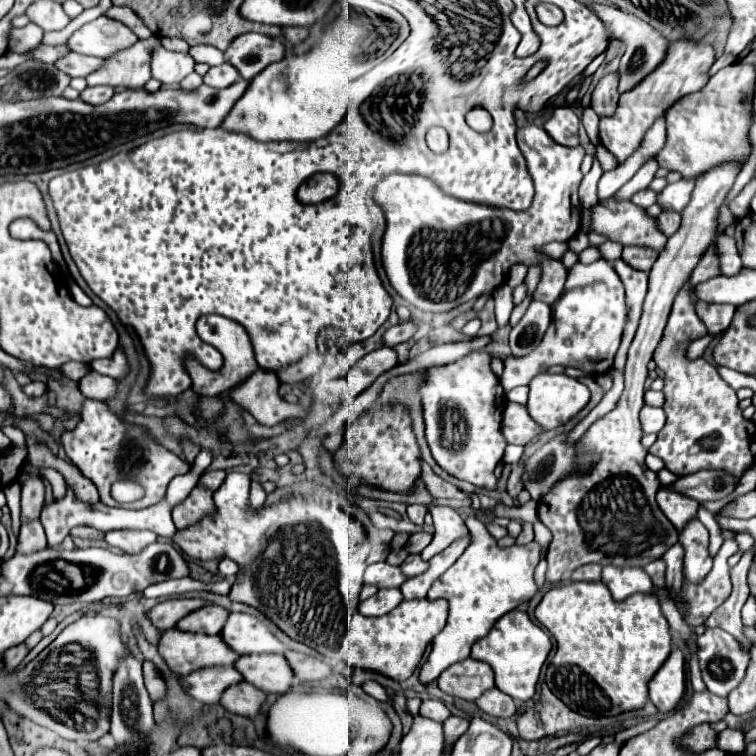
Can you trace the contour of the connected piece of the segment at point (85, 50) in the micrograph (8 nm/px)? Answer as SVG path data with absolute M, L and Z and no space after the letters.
M102 15L96 21L80 27L70 37L68 47L74 53L106 59L110 55L116 55L122 49L132 47L136 41L138 41L138 37L134 35L134 31L130 31L126 25Z

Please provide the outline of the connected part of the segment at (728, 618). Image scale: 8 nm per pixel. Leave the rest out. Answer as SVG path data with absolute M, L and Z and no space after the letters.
M744 553L744 557L740 559L740 563L730 569L730 577L732 577L732 583L734 583L734 589L732 589L732 595L728 597L728 601L724 601L704 623L706 629L714 629L714 627L720 627L728 633L732 633L736 639L740 639L744 643L744 649L750 649L750 643L748 639L742 635L742 621L740 621L740 609L744 605L744 601L748 599L750 595L750 589L748 589L748 583L746 583L746 573L748 573L748 567L752 563L754 555L750 553Z

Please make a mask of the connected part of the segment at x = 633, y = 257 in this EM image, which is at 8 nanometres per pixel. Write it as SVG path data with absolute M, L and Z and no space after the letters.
M624 247L622 259L630 267L648 273L652 269L652 265L656 263L656 259L658 259L658 251L654 251L650 247Z

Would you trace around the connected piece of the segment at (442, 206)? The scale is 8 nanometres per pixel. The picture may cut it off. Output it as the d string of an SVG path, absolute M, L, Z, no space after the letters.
M522 127L518 129L518 147L528 163L528 171L534 179L535 194L526 211L512 211L500 207L488 207L482 203L470 203L456 197L446 195L432 179L420 175L388 175L376 185L374 199L384 207L386 213L386 233L382 239L382 263L390 285L398 291L402 299L412 303L414 307L430 313L452 311L454 307L474 301L484 293L490 293L506 283L508 271L512 265L522 263L526 267L538 265L542 271L542 279L532 295L534 301L544 301L554 305L554 301L562 295L566 283L566 269L562 263L554 261L546 253L540 251L542 245L552 241L568 241L580 229L581 203L578 188L583 179L580 163L584 159L584 149L564 147L550 139L550 135L542 127Z

